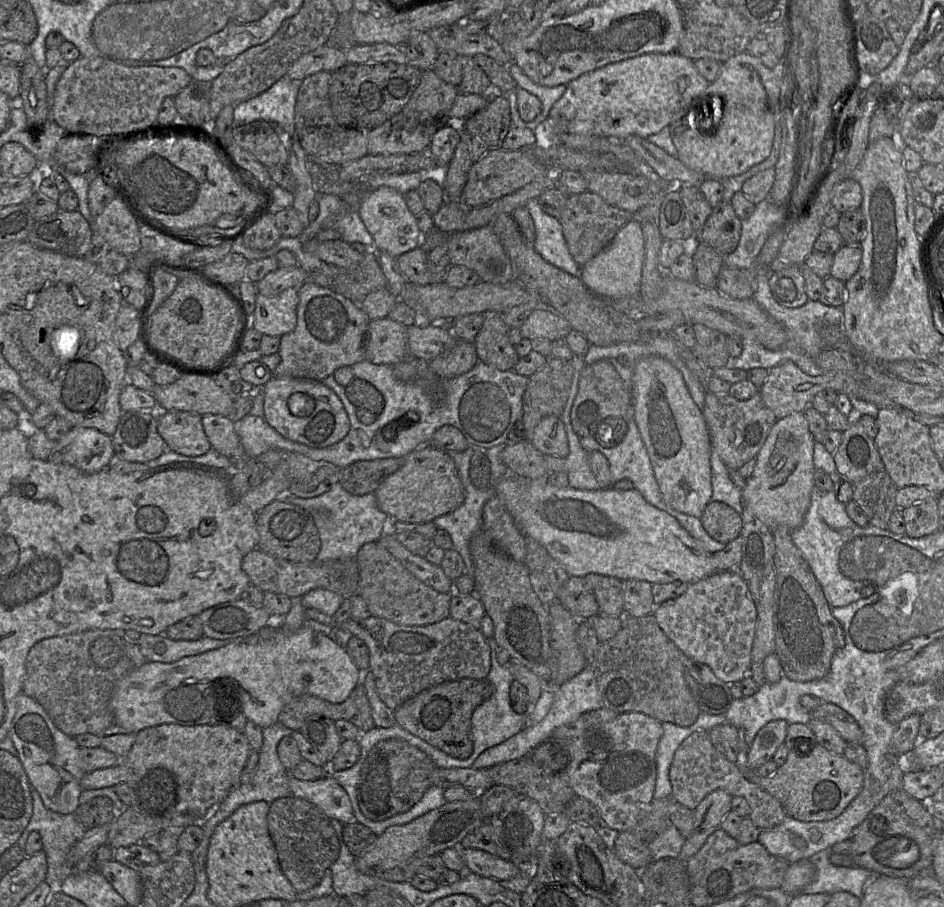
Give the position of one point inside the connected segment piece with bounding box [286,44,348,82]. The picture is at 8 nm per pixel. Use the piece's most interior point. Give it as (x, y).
(328, 57)

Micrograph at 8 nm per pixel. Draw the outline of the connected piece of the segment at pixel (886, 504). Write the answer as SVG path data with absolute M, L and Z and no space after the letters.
M885 470L873 472L853 485L852 500L865 513L869 524L887 529L892 513L897 510L898 488Z

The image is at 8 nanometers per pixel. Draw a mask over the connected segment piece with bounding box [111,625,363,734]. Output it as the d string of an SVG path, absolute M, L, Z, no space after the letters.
M303 625L295 631L279 630L269 642L252 645L244 641L231 641L223 647L186 656L172 663L147 661L133 668L116 684L111 707L114 724L134 734L161 724L206 725L214 712L227 716L226 719L233 719L239 714L239 706L247 720L266 728L277 723L283 707L301 695L309 694L330 703L341 703L358 684L363 684L363 675L346 649L335 640Z

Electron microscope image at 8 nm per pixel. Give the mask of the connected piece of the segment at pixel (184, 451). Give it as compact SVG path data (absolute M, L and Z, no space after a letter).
M157 409L157 430L166 449L188 457L206 454L212 447L204 432L202 416L184 411Z

